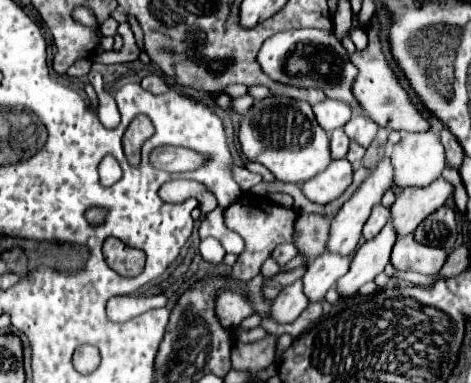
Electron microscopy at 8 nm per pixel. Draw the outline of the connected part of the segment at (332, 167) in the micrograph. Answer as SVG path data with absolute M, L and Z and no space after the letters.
M333 159L325 171L301 183L301 191L309 201L325 205L337 199L351 185L351 175L353 169L347 159Z

